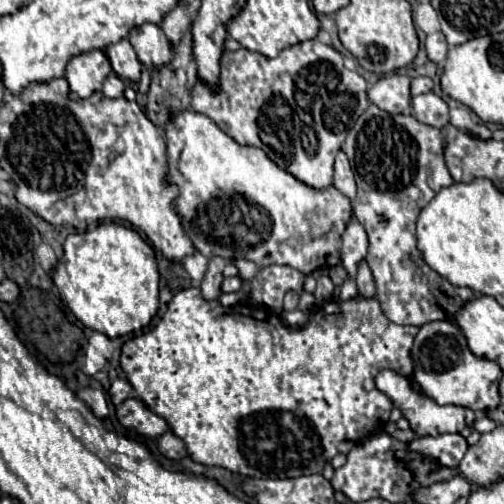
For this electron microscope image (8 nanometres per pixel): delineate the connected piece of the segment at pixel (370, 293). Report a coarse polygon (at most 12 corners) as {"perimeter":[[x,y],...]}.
{"perimeter":[[365,262],[359,264],[355,282],[361,296],[375,298],[373,274]]}

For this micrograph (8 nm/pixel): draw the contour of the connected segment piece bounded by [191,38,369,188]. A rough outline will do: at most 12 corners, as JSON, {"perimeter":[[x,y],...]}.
{"perimeter":[[317,38],[225,50],[193,108],[313,188],[369,106]]}

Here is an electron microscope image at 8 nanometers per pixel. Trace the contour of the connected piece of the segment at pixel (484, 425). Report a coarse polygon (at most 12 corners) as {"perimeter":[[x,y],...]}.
{"perimeter":[[477,414],[473,428],[479,432],[491,432],[497,422],[485,414]]}

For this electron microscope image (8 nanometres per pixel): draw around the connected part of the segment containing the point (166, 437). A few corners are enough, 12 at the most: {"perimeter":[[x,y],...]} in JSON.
{"perimeter":[[167,430],[159,452],[171,460],[187,456],[185,444]]}

